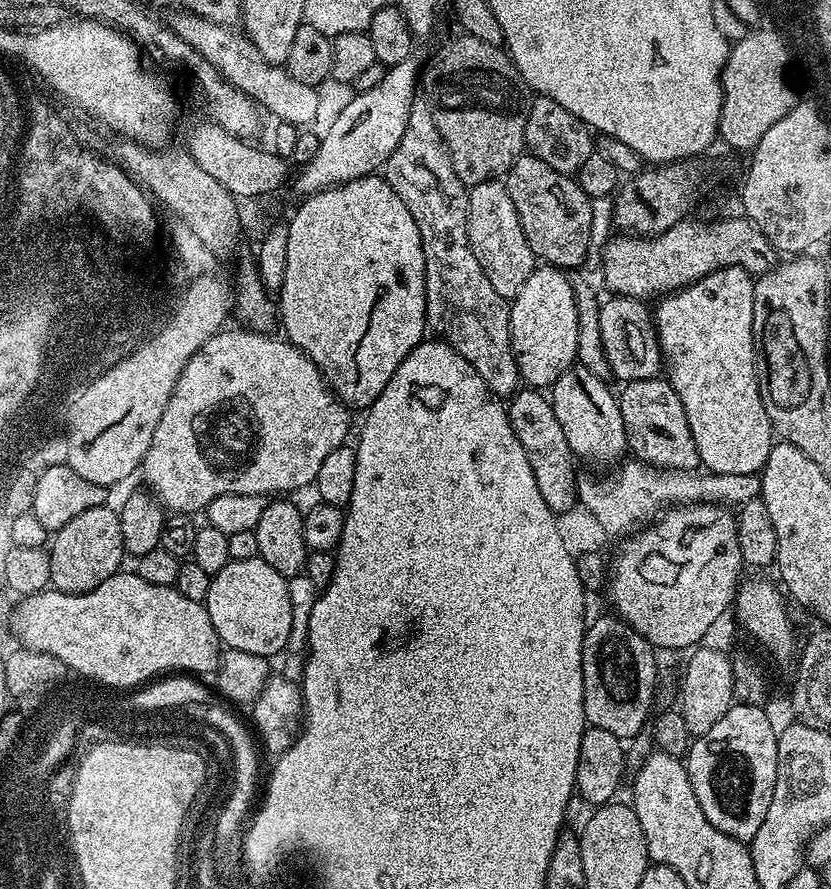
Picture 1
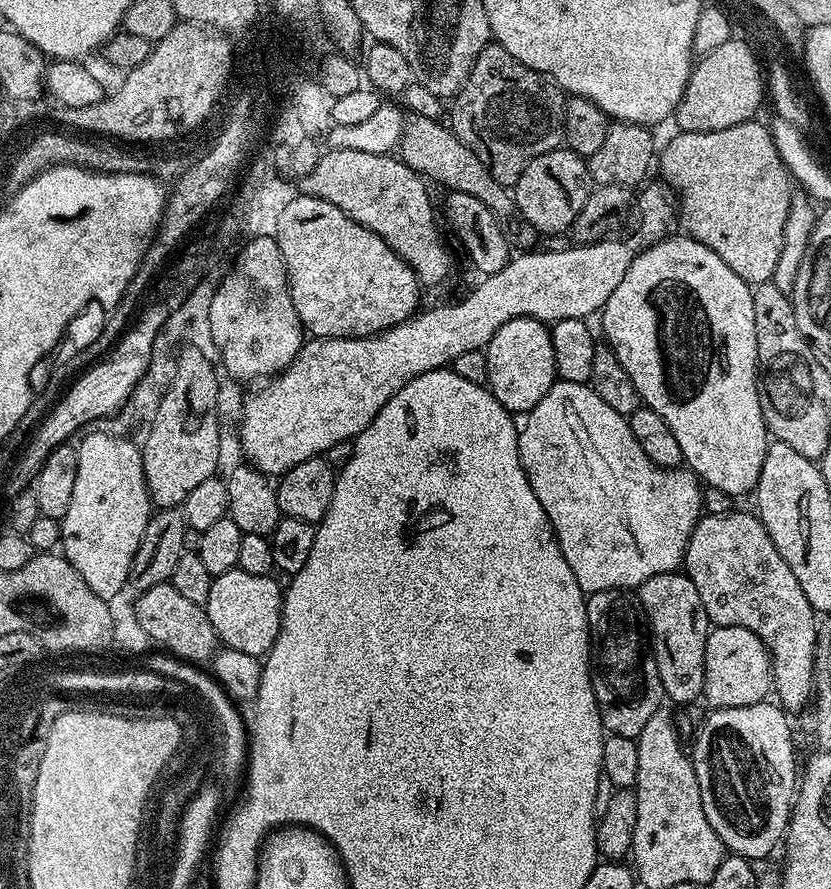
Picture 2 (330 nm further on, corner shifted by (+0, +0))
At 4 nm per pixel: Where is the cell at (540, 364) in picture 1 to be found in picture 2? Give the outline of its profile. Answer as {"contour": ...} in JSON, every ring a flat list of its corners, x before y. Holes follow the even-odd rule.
{"contour":[[519,316,506,322,506,326,502,326,502,330,494,334,494,338,490,338,486,351,487,387,493,398,510,413,531,412,534,406,538,406,538,402,542,402,542,398,546,398,546,394,558,379,552,333,549,325,543,320,531,316]]}

